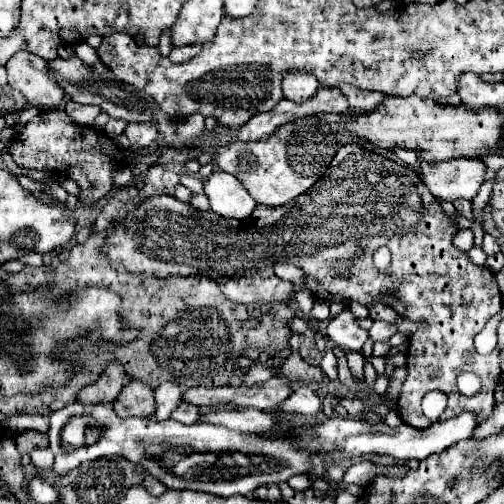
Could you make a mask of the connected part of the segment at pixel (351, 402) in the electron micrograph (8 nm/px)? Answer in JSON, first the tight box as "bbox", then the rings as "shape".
{"bbox":[341,398,367,416],"shape":[[[343,398],[341,400],[341,404],[345,406],[345,410],[349,412],[349,416],[361,416],[365,410],[367,410],[367,404],[363,402],[363,400],[359,400],[359,398]]]}

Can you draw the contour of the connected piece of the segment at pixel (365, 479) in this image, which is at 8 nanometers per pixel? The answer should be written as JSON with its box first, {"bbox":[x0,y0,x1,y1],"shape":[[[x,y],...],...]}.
{"bbox":[343,462,393,486],"shape":[[[355,462],[353,466],[347,468],[343,480],[347,484],[359,484],[359,486],[369,486],[373,482],[373,478],[377,474],[387,474],[387,476],[393,476],[393,466],[385,468],[385,466],[375,466],[371,462]]]}

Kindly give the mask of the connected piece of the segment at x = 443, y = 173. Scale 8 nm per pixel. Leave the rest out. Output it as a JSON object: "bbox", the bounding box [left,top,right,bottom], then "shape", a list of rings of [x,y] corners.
{"bbox":[420,158,485,202],"shape":[[[453,158],[439,164],[420,161],[423,182],[431,194],[441,202],[455,202],[459,198],[473,200],[483,184],[485,164],[477,158]]]}

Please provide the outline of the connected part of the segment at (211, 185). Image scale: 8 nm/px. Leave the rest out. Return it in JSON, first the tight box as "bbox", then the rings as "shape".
{"bbox":[205,172,257,220],"shape":[[[213,172],[205,182],[205,196],[215,214],[243,220],[251,216],[257,202],[247,194],[243,184],[227,172]]]}

